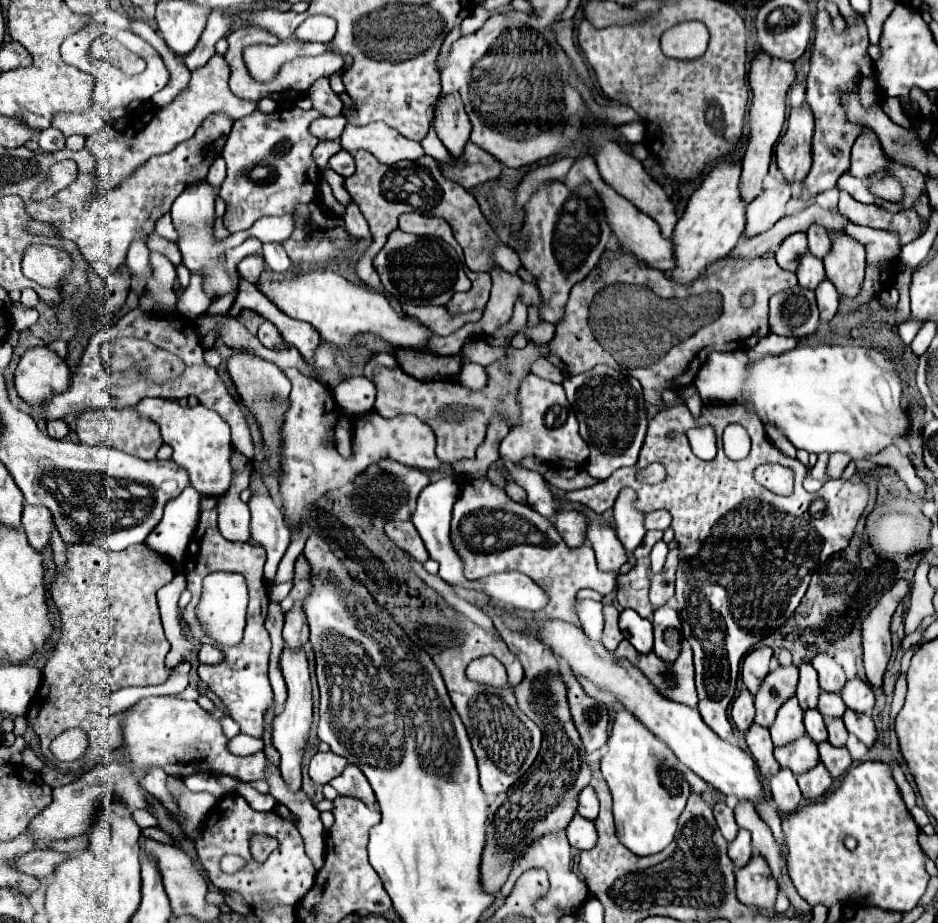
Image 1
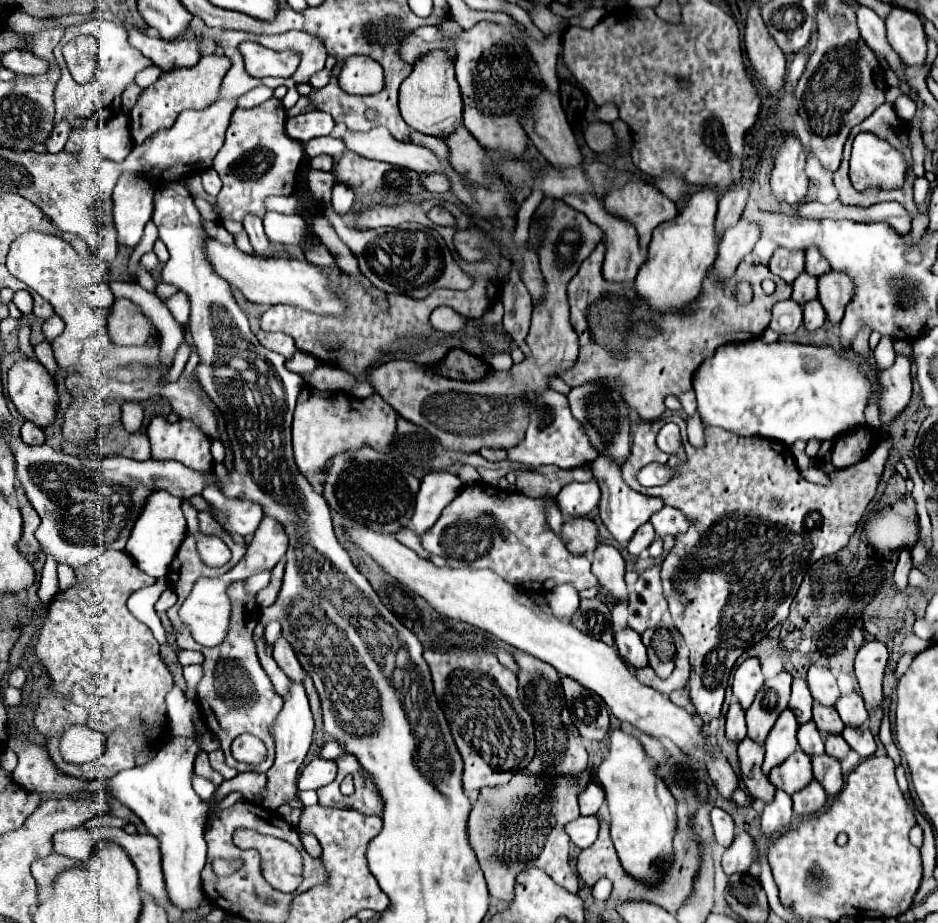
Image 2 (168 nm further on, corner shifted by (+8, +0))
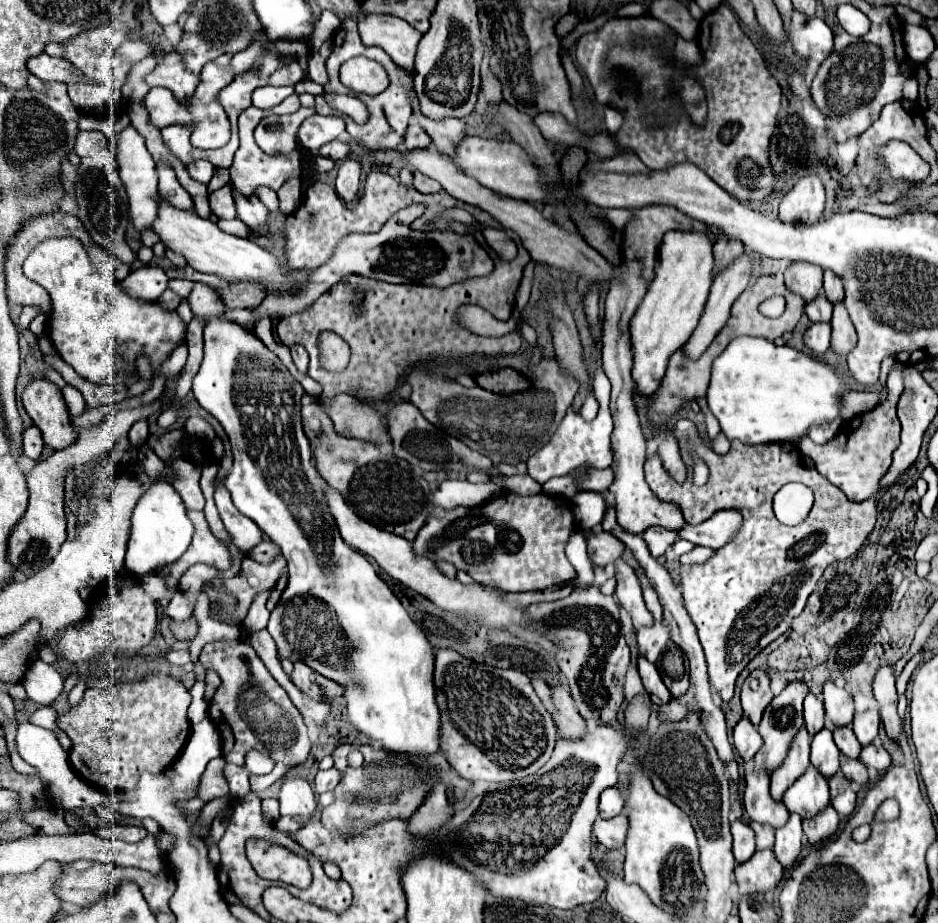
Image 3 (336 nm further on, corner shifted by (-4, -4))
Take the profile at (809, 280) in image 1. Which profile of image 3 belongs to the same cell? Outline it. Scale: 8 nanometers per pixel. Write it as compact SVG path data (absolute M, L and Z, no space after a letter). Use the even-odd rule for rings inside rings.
M820 293L816 299L808 301L806 315L808 315L808 319L812 323L816 323L816 321L830 321L830 317L832 317L832 303Z

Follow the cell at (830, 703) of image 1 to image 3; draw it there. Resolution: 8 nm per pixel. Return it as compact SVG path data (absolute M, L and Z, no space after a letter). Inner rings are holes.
M844 725L842 729L832 729L834 733L834 741L838 745L838 749L846 755L846 757L858 757L860 755L860 749L862 745L858 743L854 731L852 731L852 725Z

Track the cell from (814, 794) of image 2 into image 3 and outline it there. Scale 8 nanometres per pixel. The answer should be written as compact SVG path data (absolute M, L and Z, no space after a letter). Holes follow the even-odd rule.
M830 803L826 809L816 813L816 817L804 819L802 827L804 827L804 833L806 833L810 843L820 843L820 841L824 841L836 833L838 823L840 823L840 817Z

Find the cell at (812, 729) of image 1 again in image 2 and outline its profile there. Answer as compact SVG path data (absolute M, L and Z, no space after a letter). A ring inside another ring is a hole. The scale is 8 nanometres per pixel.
M812 721L800 725L800 729L798 729L798 743L800 743L800 749L806 755L810 755L810 757L824 753L824 737L816 729L816 723L812 723Z

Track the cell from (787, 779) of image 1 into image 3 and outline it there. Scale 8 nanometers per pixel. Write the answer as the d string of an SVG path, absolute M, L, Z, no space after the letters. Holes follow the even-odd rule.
M792 813L786 825L776 829L776 843L774 843L774 853L776 859L782 863L782 867L790 869L798 859L802 851L802 819L798 813Z

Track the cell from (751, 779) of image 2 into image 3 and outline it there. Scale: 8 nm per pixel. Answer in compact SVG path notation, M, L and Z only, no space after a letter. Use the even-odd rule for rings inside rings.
M750 769L746 773L746 789L744 789L744 807L752 821L768 823L774 829L788 821L788 809L782 801L772 799L770 795L770 775L756 773Z

